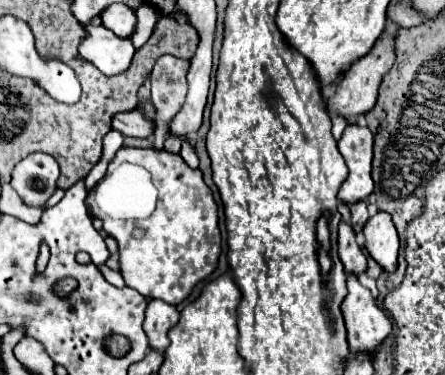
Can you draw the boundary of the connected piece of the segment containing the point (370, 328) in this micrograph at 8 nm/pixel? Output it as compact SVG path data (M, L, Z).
M357 275L347 277L343 319L351 351L373 353L379 347L379 343L391 333L391 321L377 307L371 291L359 283Z

